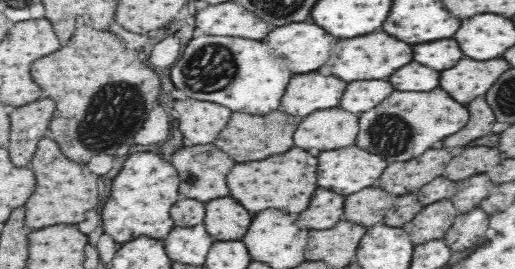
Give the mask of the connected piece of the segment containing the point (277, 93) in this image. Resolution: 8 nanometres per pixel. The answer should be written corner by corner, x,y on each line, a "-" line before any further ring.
199,36
185,46
181,58
171,66
171,80
189,98
215,102
233,112
269,114
279,108
291,70
265,42
233,36

